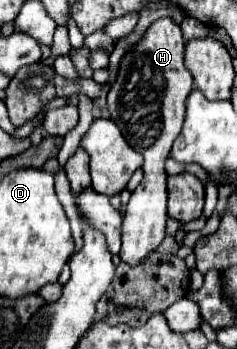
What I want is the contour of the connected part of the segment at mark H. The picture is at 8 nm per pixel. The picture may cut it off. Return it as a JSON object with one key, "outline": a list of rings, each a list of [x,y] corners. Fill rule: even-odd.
{"outline":[[[170,18],[154,20],[144,32],[142,40],[134,44],[122,58],[118,78],[108,92],[110,118],[118,124],[126,142],[144,156],[144,180],[132,192],[124,214],[122,226],[122,250],[120,258],[128,264],[142,262],[152,250],[156,250],[166,234],[166,170],[164,162],[170,156],[172,142],[182,130],[184,104],[194,90],[194,78],[184,66],[184,38],[180,26]]]}

